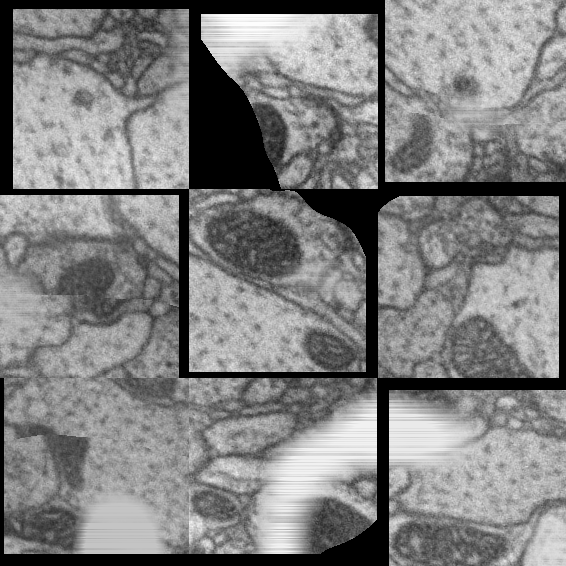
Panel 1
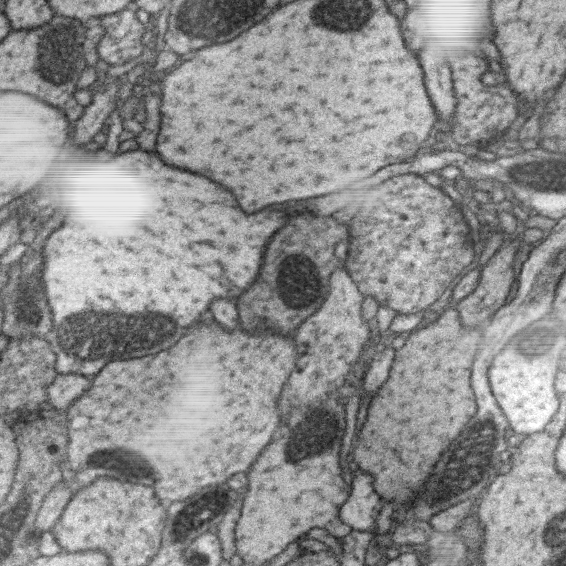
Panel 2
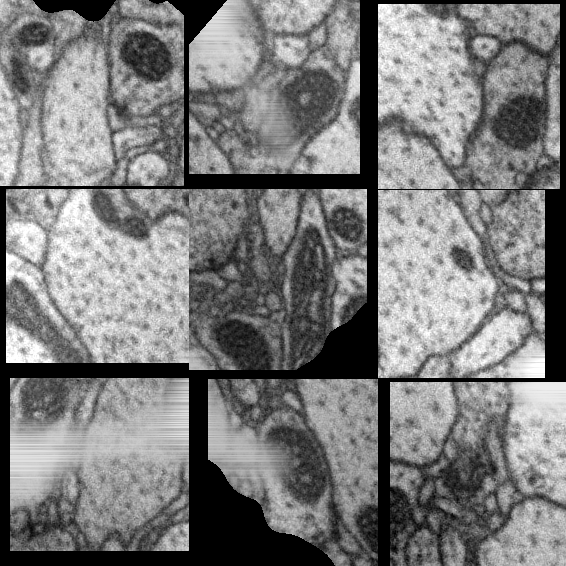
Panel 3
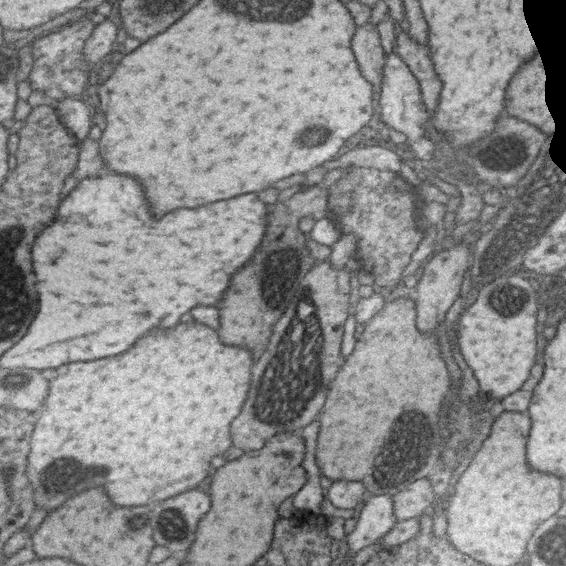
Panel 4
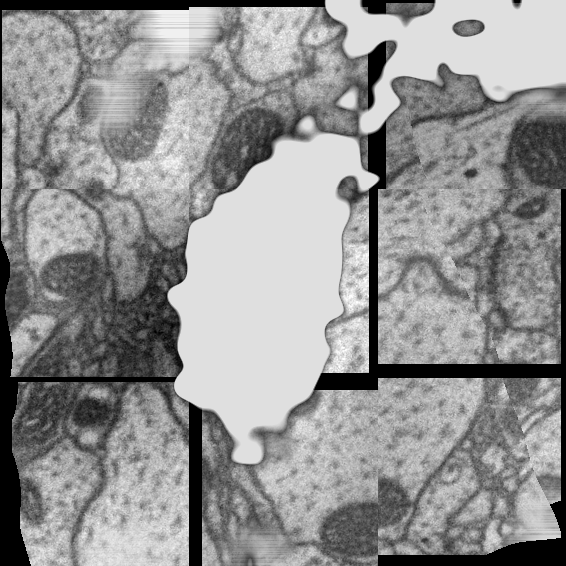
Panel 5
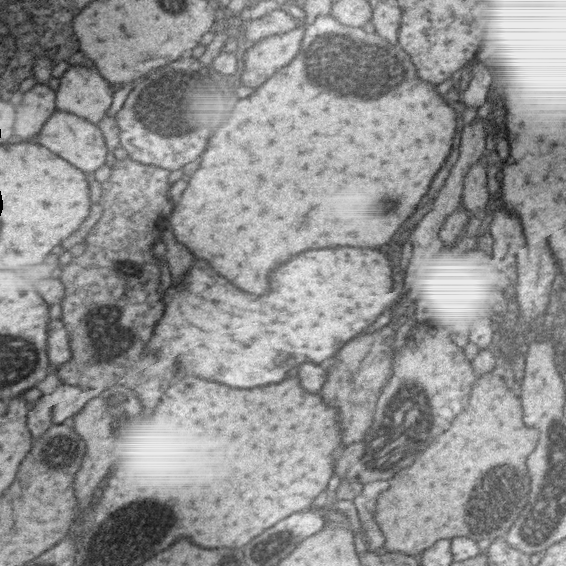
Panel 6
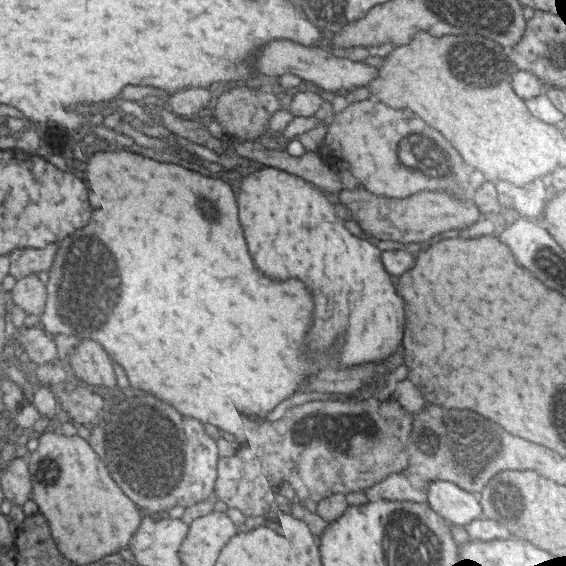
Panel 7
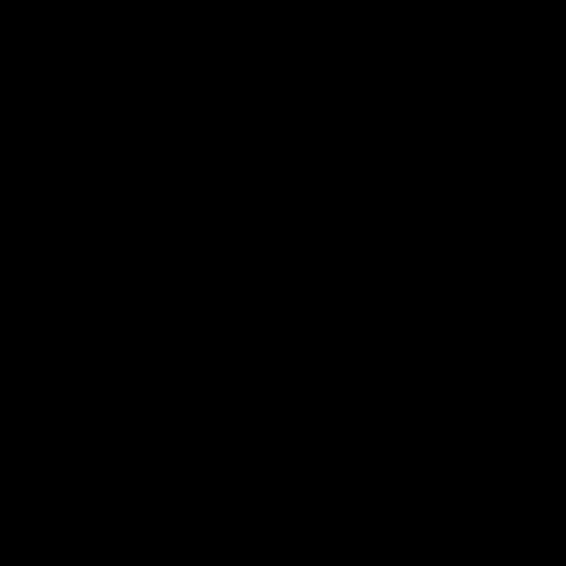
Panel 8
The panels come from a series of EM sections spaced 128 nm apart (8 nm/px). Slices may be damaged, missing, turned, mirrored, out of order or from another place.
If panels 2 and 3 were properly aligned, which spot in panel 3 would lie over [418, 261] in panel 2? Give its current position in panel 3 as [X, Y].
[202, 205]

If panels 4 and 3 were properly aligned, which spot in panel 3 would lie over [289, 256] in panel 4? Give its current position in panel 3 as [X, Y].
[526, 143]

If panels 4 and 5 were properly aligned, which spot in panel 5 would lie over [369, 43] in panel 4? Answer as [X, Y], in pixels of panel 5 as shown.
[257, 512]

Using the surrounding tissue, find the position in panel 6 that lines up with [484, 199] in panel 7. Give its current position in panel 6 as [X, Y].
[360, 482]

